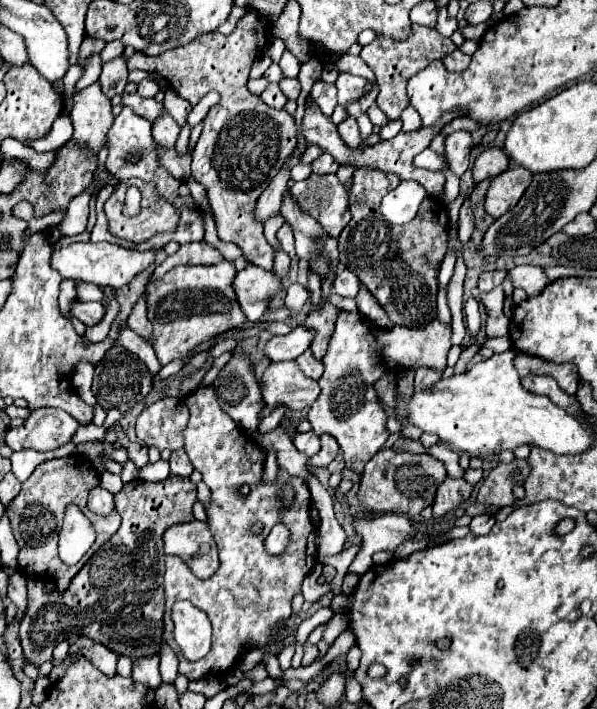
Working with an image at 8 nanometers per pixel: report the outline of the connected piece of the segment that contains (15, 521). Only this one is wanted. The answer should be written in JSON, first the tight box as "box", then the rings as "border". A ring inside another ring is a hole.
{"box":[7,455,121,595],"border":[[[81,455],[51,459],[47,463],[41,463],[33,471],[33,475],[23,483],[21,493],[11,501],[11,505],[7,509],[15,539],[21,547],[19,567],[27,569],[27,575],[53,579],[59,589],[59,595],[69,587],[71,579],[79,573],[79,567],[83,567],[89,561],[89,557],[95,553],[95,549],[99,549],[105,541],[109,541],[111,535],[121,525],[121,517],[117,513],[111,515],[111,519],[99,519],[99,515],[95,515],[87,509],[87,495],[97,485],[99,485],[99,473],[95,471],[95,467],[91,465],[89,459],[85,459]],[[67,505],[77,505],[85,513],[85,517],[93,523],[93,529],[97,533],[97,539],[95,539],[95,545],[91,547],[91,551],[73,567],[67,567],[57,555],[57,535],[63,527],[63,513],[65,513]]]}

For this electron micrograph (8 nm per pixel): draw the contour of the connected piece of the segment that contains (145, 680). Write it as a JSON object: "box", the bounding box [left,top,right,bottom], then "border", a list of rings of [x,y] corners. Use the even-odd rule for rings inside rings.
{"box":[131,653,161,689],"border":[[[159,653],[135,659],[133,661],[133,669],[131,669],[131,679],[133,681],[141,681],[149,689],[157,689],[159,683],[161,683],[161,675],[159,675]]]}

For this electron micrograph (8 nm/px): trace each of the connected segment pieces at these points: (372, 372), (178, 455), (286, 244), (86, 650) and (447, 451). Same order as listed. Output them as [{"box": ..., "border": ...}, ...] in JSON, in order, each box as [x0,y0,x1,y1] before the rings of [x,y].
[{"box":[307,311,451,475],"border":[[[339,311],[335,333],[331,335],[329,349],[323,357],[325,371],[319,379],[321,393],[311,405],[307,419],[311,421],[317,435],[329,433],[337,439],[347,469],[361,475],[365,463],[377,451],[381,451],[385,441],[389,439],[389,431],[385,427],[387,415],[381,407],[375,383],[387,371],[395,371],[399,367],[401,371],[419,367],[443,371],[447,367],[447,353],[451,347],[449,337],[451,327],[443,325],[439,319],[433,319],[425,329],[409,329],[403,325],[395,325],[393,329],[381,329],[361,317],[359,311]]]},{"box":[169,449,193,477],"border":[[[183,449],[175,451],[175,453],[171,455],[169,463],[171,463],[171,473],[175,473],[175,475],[181,475],[181,477],[189,477],[189,475],[193,473],[191,461],[189,461],[189,457],[187,457],[187,453],[185,453]]]},{"box":[277,223,295,257],"border":[[[287,223],[277,231],[277,239],[279,239],[279,243],[281,243],[281,249],[283,249],[289,257],[295,257],[293,235],[291,235],[291,227],[287,227]]]},{"box":[69,637,117,675],"border":[[[79,637],[79,641],[75,641],[75,645],[69,647],[71,655],[83,655],[87,657],[99,671],[107,673],[107,675],[115,675],[115,665],[117,665],[117,655],[113,651],[109,651],[107,647],[91,641],[89,637]]]},{"box":[427,443,463,477],"border":[[[437,443],[437,445],[429,447],[427,453],[433,455],[435,459],[443,461],[449,477],[463,477],[463,469],[459,467],[459,453],[455,453],[451,447],[447,447],[443,443]]]}]

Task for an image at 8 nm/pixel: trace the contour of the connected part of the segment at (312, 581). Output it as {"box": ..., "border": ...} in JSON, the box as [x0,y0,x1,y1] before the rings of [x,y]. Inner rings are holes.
{"box":[303,565,329,603],"border":[[[317,565],[307,577],[305,577],[305,581],[303,581],[303,597],[305,597],[305,601],[309,601],[309,603],[315,603],[319,597],[323,597],[323,595],[327,595],[329,593],[329,585],[319,585],[317,583],[317,577],[321,575],[321,565]]]}

